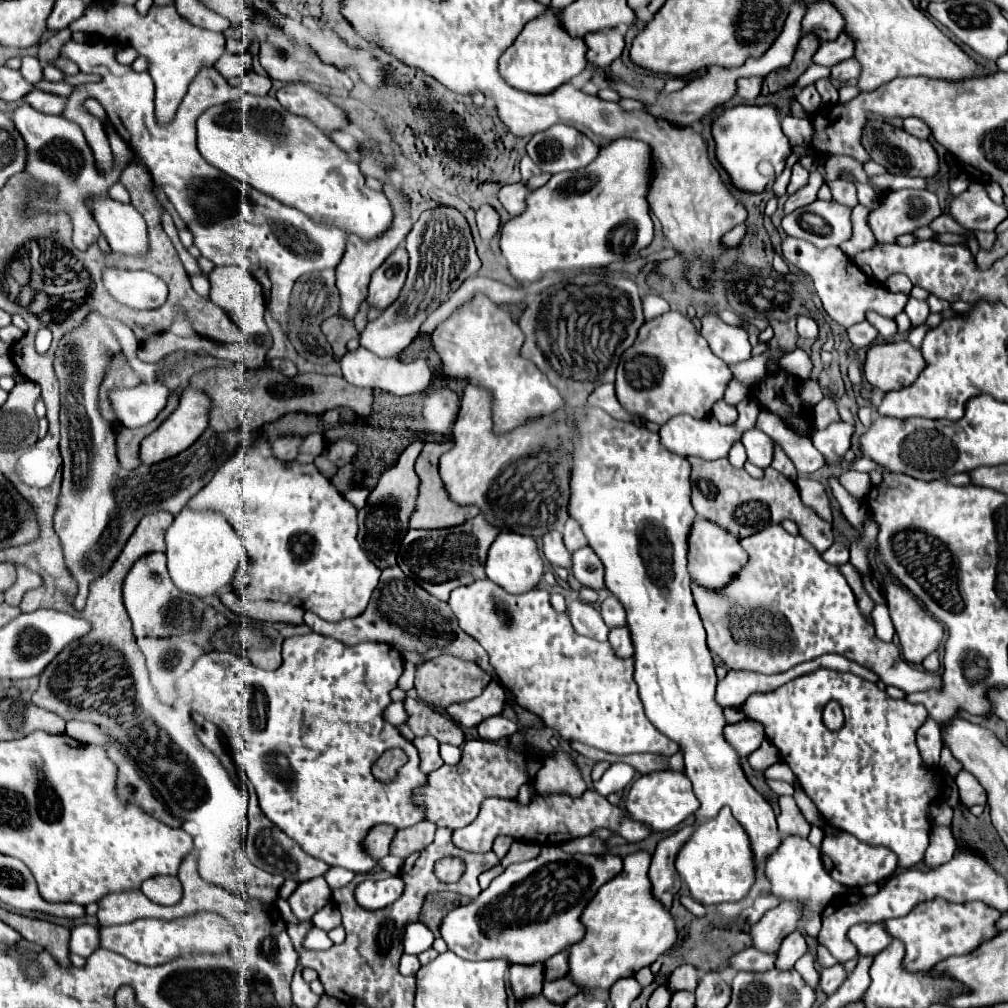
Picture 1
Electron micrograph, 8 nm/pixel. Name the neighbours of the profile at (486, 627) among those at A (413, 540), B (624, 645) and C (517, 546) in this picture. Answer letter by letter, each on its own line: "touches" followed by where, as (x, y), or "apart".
A: touches (464, 585)
B: touches (616, 653)
C: touches (507, 590)

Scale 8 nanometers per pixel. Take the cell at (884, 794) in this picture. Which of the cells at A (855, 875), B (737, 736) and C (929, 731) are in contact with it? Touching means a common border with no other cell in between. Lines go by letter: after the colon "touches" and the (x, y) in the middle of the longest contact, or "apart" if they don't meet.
A: touches (871, 844)
B: touches (759, 722)
C: touches (919, 750)

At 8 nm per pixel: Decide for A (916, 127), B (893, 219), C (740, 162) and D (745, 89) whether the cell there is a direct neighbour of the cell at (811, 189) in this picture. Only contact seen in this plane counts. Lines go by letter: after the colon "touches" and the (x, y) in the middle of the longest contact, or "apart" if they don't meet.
A: apart
B: apart
C: apart
D: apart

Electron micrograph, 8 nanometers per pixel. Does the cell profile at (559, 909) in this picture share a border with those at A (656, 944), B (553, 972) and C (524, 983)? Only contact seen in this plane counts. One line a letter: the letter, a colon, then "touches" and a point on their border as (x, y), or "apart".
A: touches (590, 900)
B: touches (555, 954)
C: touches (527, 963)

